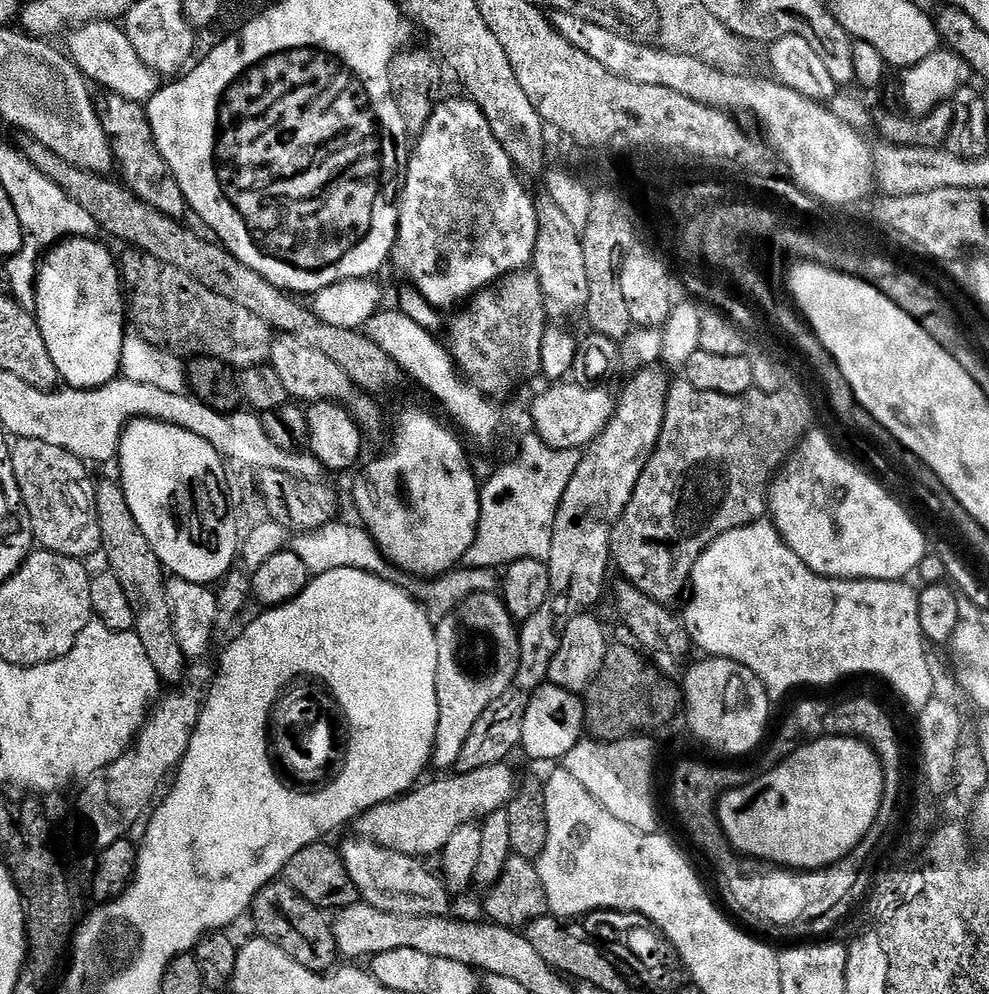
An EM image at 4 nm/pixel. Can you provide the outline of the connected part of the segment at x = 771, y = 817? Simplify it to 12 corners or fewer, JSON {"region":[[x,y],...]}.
{"region":[[825,734],[720,797],[753,860],[826,868],[871,830],[883,768]]}

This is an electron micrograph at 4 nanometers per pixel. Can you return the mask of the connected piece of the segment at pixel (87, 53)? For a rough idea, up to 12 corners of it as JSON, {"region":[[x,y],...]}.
{"region":[[119,23],[75,29],[67,55],[104,92],[144,104],[161,77]]}

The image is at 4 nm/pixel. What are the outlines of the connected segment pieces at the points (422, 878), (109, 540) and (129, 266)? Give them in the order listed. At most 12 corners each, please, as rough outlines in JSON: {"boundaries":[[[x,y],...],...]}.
{"boundaries":[[[355,838],[339,845],[359,899],[390,914],[449,915],[441,877]],[[115,479],[96,484],[107,567],[161,681],[186,657],[172,633],[166,569]],[[139,250],[118,260],[130,320],[181,358],[243,370],[273,329]]]}

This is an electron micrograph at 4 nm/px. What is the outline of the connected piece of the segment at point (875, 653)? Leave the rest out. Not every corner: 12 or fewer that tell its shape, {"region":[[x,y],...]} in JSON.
{"region":[[771,519],[719,536],[682,621],[784,696],[937,691],[917,589],[832,580]]}

